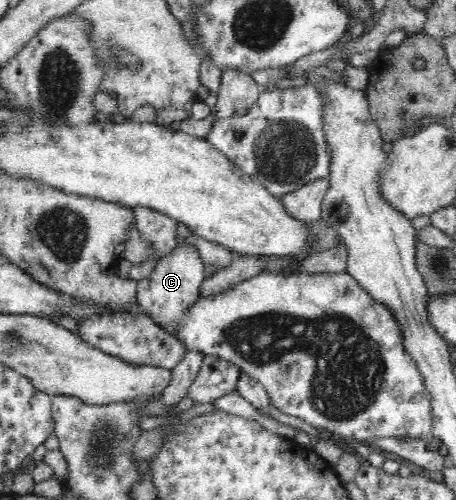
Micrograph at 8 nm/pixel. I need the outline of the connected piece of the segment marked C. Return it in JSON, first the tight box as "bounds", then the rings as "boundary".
{"bounds":[136,243,205,335],"boundary":[[[183,243],[177,245],[159,259],[153,271],[137,282],[136,301],[153,322],[174,335],[176,323],[184,316],[186,309],[197,299],[204,282],[205,265],[197,245]]]}

